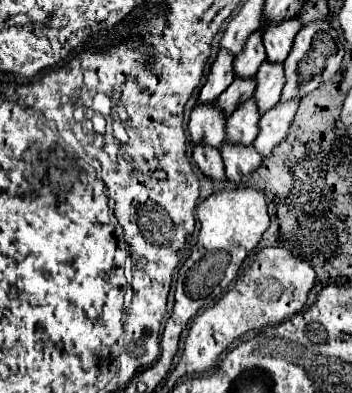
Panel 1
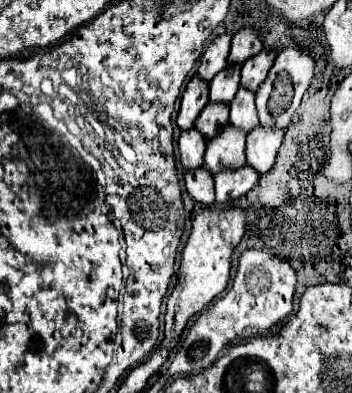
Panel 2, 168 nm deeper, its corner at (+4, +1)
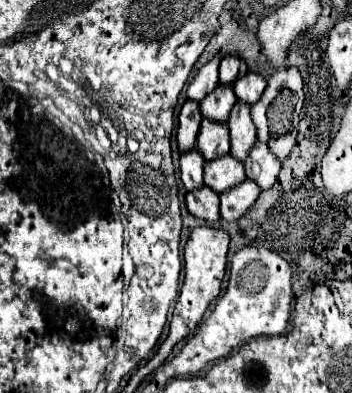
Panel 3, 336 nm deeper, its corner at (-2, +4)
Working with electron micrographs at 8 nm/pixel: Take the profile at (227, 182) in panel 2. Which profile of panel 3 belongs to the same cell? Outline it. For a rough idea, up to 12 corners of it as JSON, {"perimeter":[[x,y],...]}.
{"perimeter":[[248,179],[220,195],[220,217],[238,221],[260,189]]}

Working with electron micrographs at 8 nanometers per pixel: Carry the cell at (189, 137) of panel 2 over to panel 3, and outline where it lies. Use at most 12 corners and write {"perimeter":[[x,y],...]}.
{"perimeter":[[196,149],[180,157],[186,191],[204,187],[204,159]]}

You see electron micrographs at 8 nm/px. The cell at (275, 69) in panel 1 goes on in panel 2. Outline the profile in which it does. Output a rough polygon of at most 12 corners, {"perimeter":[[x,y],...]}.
{"perimeter":[[240,88],[230,122],[246,132],[258,126],[254,92]]}

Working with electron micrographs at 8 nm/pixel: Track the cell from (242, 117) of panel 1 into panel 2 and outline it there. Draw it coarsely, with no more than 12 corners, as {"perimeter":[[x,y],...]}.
{"perimeter":[[228,124],[206,144],[216,174],[244,164],[244,130]]}

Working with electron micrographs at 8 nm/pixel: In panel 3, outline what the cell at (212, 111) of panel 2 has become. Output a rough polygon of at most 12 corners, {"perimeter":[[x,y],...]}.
{"perimeter":[[202,123],[196,149],[204,161],[228,153],[228,127]]}

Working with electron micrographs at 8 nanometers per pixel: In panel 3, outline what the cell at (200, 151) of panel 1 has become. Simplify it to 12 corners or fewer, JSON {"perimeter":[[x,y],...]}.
{"perimeter":[[186,193],[186,209],[196,219],[218,223],[218,195]]}

